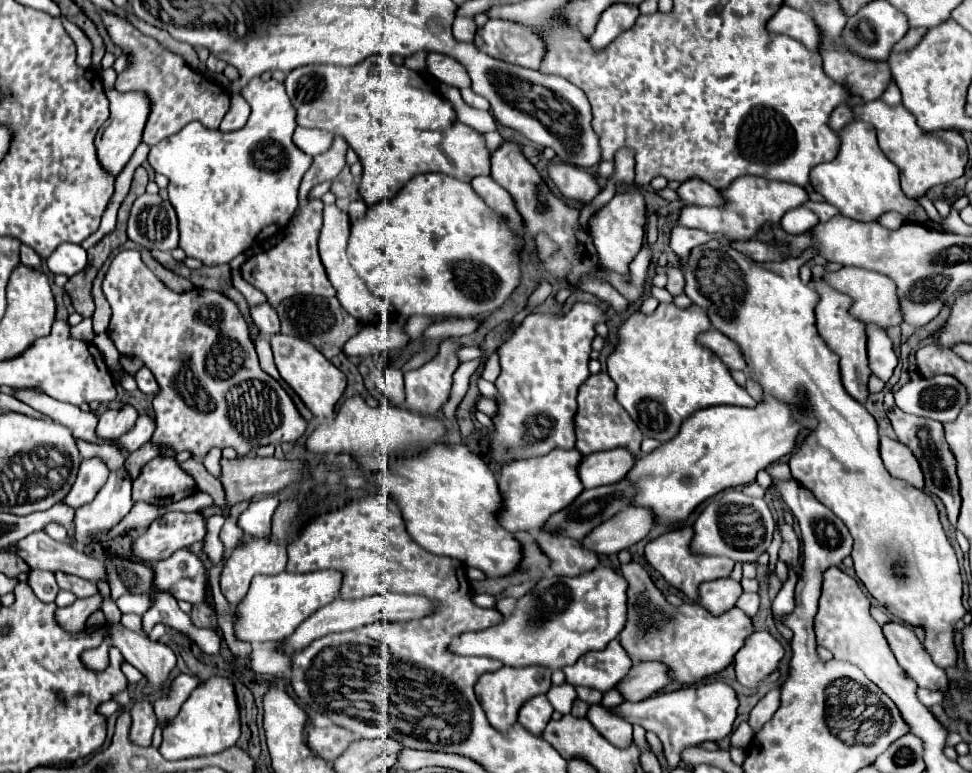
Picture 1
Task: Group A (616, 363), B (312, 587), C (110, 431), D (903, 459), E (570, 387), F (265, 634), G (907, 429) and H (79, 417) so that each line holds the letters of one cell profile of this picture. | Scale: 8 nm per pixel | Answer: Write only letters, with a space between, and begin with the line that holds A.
A
B F
C
D
E
G
H

